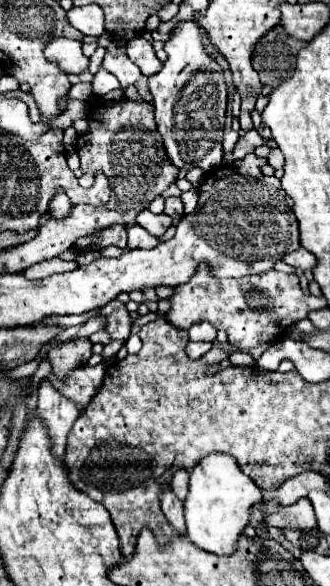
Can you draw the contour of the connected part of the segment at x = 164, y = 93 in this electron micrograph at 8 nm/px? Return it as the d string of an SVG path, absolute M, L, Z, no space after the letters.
M196 21L182 23L164 45L168 61L162 71L148 79L154 99L156 129L162 135L170 163L180 171L190 171L192 167L212 171L222 163L226 83L218 63L204 51L200 35L202 29Z

